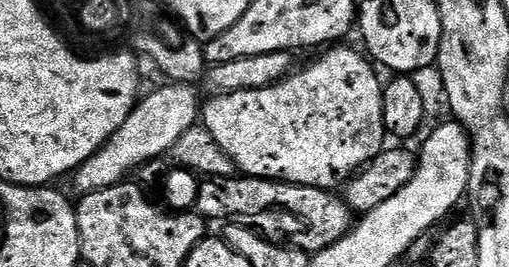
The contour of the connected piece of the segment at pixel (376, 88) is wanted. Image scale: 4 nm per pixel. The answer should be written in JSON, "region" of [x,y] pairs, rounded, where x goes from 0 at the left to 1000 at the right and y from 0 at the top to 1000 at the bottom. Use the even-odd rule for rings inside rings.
{"region":[[[650,172],[640,184],[637,210],[627,210],[605,255],[589,251],[574,266],[558,300],[546,300],[536,322],[521,322],[513,337],[473,337],[472,345],[440,345],[417,356],[415,378],[401,386],[395,404],[395,464],[426,517],[426,547],[450,577],[450,592],[462,610],[464,633],[479,659],[503,659],[515,674],[552,674],[558,689],[589,689],[609,704],[640,704],[658,712],[680,693],[682,678],[711,637],[735,592],[754,566],[756,498],[752,491],[752,446],[749,442],[749,382],[752,378],[754,303],[735,270],[731,228],[711,191],[695,195],[690,180],[666,180],[674,172]]]}

